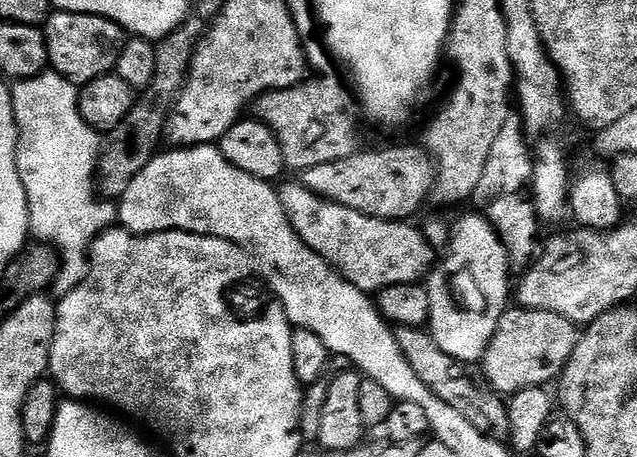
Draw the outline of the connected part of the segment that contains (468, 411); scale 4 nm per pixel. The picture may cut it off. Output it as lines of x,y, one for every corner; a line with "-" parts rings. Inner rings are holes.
397,327
394,333
397,345
408,359
408,364
424,382
424,386
428,386
428,390
436,394
436,398
441,398
443,402
448,402
448,406
452,406
452,410
464,414
464,418
468,418
468,422
472,422
472,426
476,426
476,430
480,430
488,438
509,441
507,401
491,388
486,377
475,365
460,362
452,358
452,354
444,354
444,350
436,346
429,331
425,329

